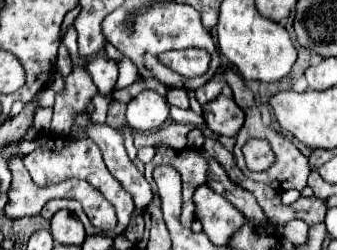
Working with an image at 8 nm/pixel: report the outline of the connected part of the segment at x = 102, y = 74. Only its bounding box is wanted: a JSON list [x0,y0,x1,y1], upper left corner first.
[87,57,119,95]

